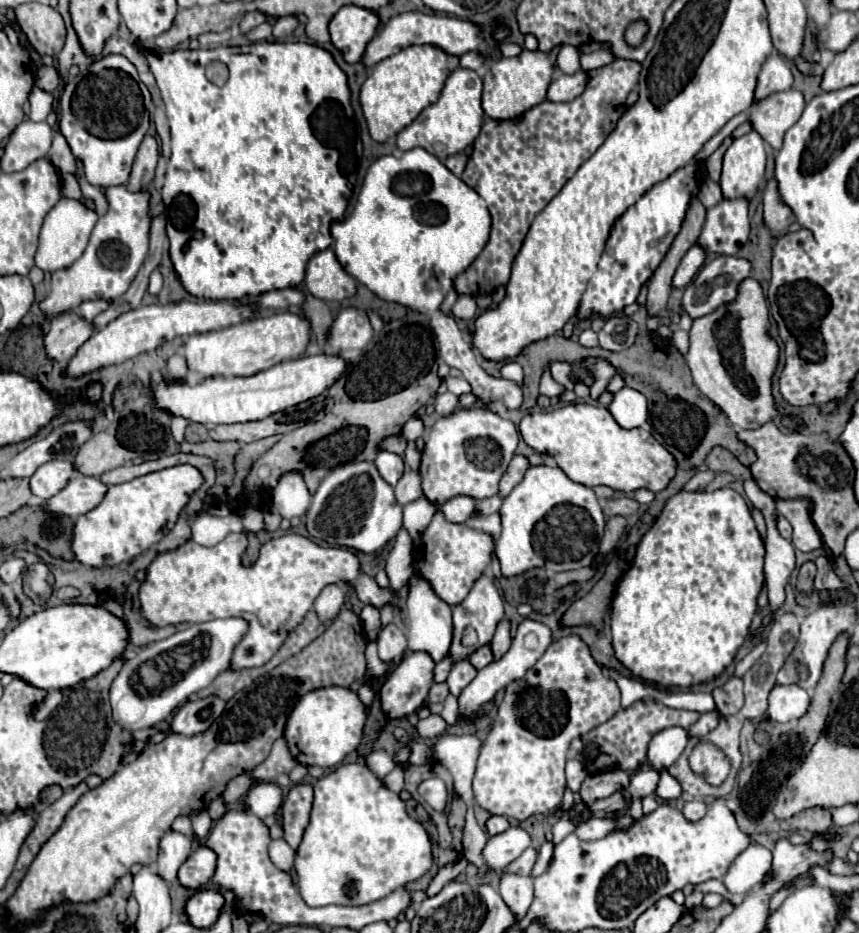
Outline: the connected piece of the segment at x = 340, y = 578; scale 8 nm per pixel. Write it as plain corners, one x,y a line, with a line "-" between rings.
230,533
224,541
220,541
216,547
202,547
194,541
186,541
174,551
160,553
148,567
146,581
140,585
140,603
142,603
142,615
156,627
176,625
176,623
204,623
218,617
242,617
248,621
250,629
240,641
240,645
234,649
232,655
232,669
244,669
244,667
260,667
268,663
274,653
280,649
282,641
286,639
286,633
298,627
304,619
304,615
312,609
314,599
320,595
320,591
326,585
332,583
346,583
352,587
362,603
368,605
384,605
392,603
398,605
398,597
392,595
388,589
380,589
373,577
360,569
358,557
350,549
342,547
320,547
312,543
308,537
286,533
282,537
270,539
260,547
260,555
252,567
244,567
240,558
245,552
247,541
242,533

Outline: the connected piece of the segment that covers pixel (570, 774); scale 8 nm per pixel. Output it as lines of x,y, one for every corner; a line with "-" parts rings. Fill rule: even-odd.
568,759
566,763
566,781
570,785
572,791
578,791
580,789
580,783
586,779
586,767
584,763
580,763
578,759

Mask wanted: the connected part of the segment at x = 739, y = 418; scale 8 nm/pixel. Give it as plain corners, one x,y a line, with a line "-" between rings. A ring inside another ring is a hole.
746,277
738,285
734,301
724,303
712,313
692,321
690,347
686,353
688,367
692,375
710,375
710,385
704,389
708,397
728,415
734,427
758,429
778,415
772,395
772,375
778,367
778,357
780,347
770,337
766,297
762,285
754,277

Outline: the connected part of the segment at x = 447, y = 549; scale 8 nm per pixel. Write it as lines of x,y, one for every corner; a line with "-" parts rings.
436,511
432,523
420,537
420,543
414,547
416,571
432,583
436,595
448,605
458,605
468,595
468,589
472,589
476,579
480,579
482,573
488,569
492,553
492,535
466,527
464,523
450,523
440,511

